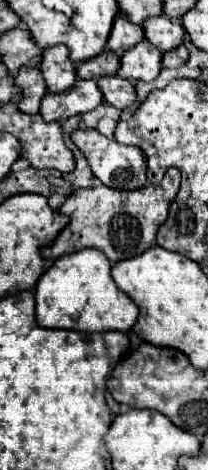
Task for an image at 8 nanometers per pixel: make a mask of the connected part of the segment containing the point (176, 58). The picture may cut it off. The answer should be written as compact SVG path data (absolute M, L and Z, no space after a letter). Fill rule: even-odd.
M181 44L169 52L163 52L163 66L165 68L177 68L187 60L187 56L189 56L187 48L185 48L185 44Z

